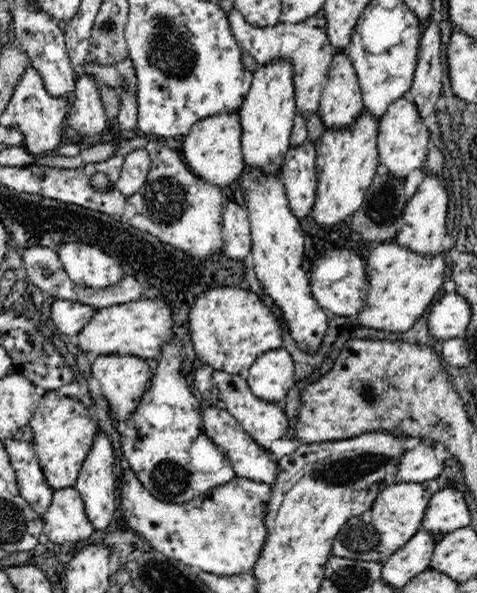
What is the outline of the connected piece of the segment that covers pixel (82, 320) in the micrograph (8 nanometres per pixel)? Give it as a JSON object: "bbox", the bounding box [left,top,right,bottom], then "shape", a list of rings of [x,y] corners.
{"bbox":[51,300,97,336],"shape":[[[53,300],[51,306],[52,323],[69,336],[78,335],[89,324],[97,308],[81,301]]]}

